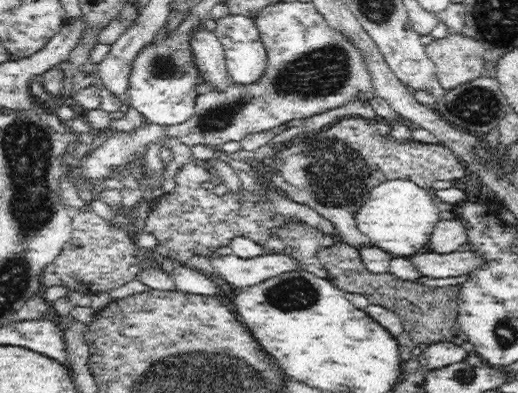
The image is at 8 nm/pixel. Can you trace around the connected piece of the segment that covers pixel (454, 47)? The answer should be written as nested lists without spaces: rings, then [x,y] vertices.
[[[461,33],[449,34],[441,40],[433,40],[425,45],[426,55],[435,63],[437,81],[446,90],[452,90],[483,74],[485,47],[479,41],[463,36]]]

